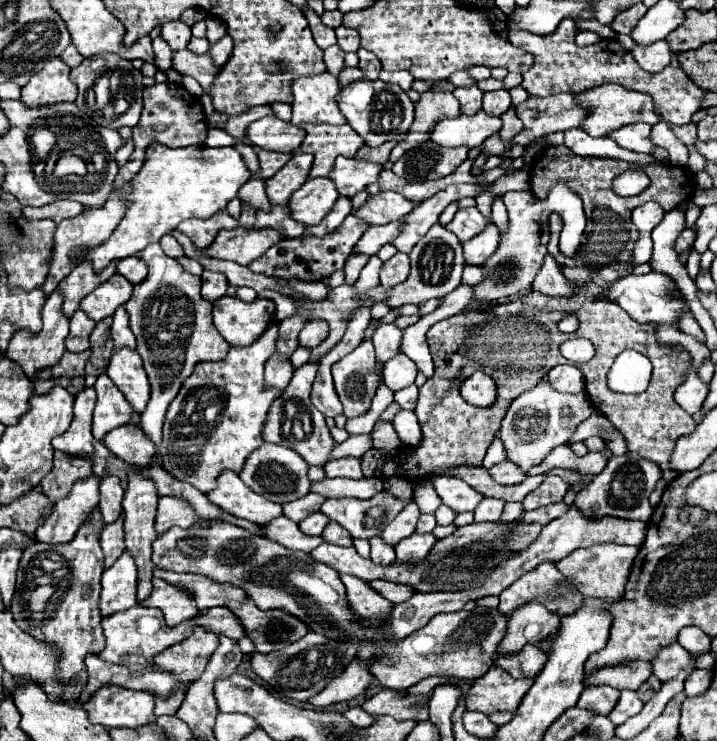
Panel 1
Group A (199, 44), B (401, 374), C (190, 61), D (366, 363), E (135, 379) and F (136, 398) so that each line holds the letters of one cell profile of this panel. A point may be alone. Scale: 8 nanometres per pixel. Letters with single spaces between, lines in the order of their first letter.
A
B
C
D
E F

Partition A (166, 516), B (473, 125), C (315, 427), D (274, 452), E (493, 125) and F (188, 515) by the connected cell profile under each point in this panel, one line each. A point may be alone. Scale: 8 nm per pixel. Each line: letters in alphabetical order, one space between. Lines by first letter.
A F
B E
C
D

